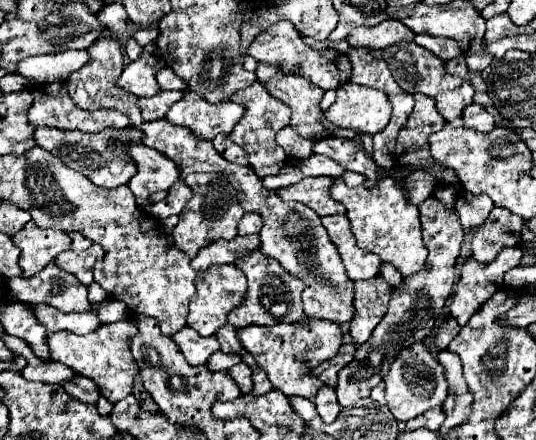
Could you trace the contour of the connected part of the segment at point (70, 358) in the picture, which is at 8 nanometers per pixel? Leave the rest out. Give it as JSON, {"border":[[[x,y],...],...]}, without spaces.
{"border":[[[128,320],[102,324],[96,332],[90,332],[86,336],[78,336],[72,332],[54,332],[48,336],[50,358],[86,378],[92,378],[98,384],[100,392],[114,404],[132,392],[132,382],[138,374],[138,364],[130,354],[130,340],[136,332],[136,326]]]}

